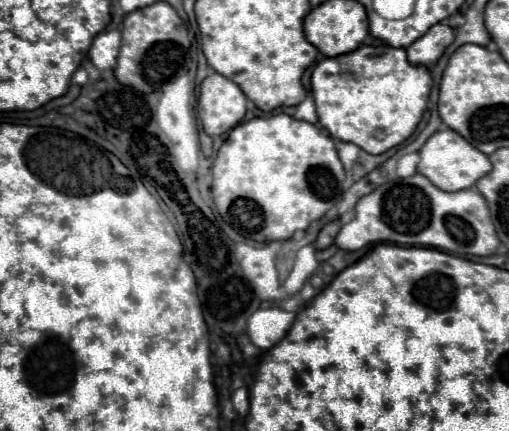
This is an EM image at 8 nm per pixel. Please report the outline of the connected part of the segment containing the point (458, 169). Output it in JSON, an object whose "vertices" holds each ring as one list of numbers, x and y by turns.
{"vertices":[[440,129,440,131,436,131,424,143,424,147,420,149,418,173,422,173,424,177,428,177,438,189,444,189,444,191,468,189,480,177,484,177,484,173,488,173,488,169,492,169,492,163,488,161,488,157,482,151,478,151,474,145,470,145,464,137,460,137,460,133,456,133,452,129]]}

